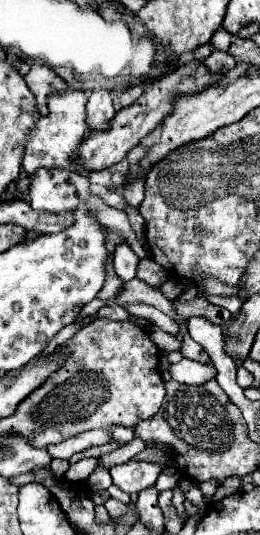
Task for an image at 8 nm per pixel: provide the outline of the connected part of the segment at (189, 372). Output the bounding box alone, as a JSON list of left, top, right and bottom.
[169,359,217,385]

